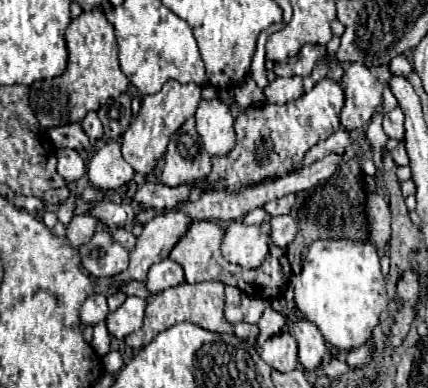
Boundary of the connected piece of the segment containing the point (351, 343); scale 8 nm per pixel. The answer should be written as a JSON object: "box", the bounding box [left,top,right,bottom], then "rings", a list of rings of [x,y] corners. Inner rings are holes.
{"box":[291,239,389,351],"rings":[[[335,239],[311,243],[303,261],[303,271],[295,275],[291,283],[295,287],[295,305],[301,315],[315,323],[325,341],[339,351],[363,345],[389,303],[379,255],[371,241]]]}

